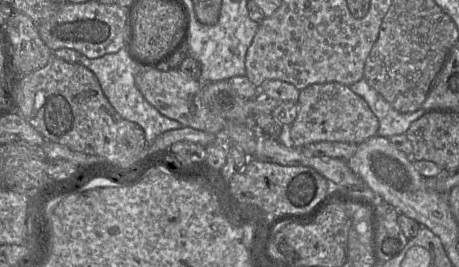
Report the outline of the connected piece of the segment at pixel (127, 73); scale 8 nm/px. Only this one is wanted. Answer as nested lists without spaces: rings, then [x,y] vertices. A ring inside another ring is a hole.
[[[124,47],[116,53],[107,54],[95,59],[89,59],[82,55],[79,59],[79,64],[93,72],[105,97],[115,111],[123,119],[136,123],[143,129],[147,144],[153,143],[158,135],[166,131],[183,127],[178,121],[163,116],[143,97],[135,84],[135,77],[142,68],[130,59]]]

